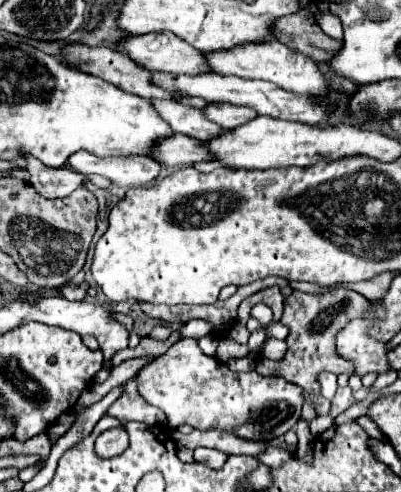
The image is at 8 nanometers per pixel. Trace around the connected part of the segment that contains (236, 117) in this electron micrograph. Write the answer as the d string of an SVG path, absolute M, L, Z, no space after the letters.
M213 103L209 107L203 109L205 117L217 125L221 125L223 129L231 129L231 127L239 127L239 123L247 123L247 119L255 119L255 111L247 109L247 107L231 107L227 103Z

